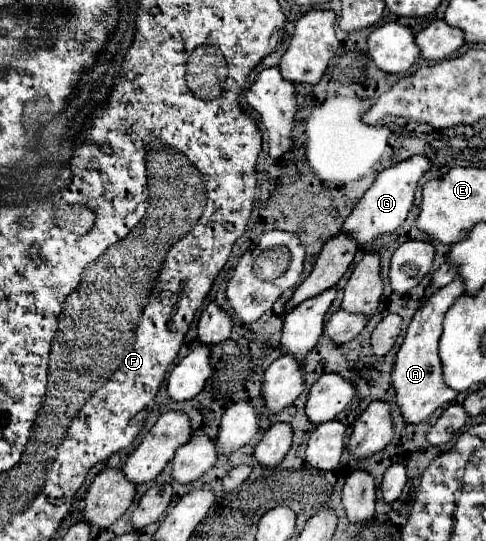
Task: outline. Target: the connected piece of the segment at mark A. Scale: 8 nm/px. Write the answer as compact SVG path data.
M460 276L454 278L450 286L444 286L436 294L432 294L414 314L412 322L408 324L404 342L396 354L396 362L392 366L392 388L394 388L394 402L400 408L404 420L408 424L418 424L422 420L428 420L428 416L440 408L442 404L448 404L456 398L456 392L444 384L442 378L442 366L438 358L438 340L442 334L442 320L448 312L448 308L456 302L460 296L460 290L464 290Z

